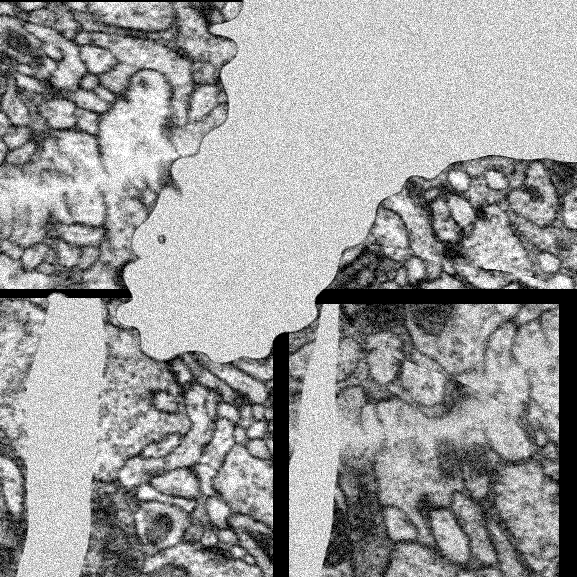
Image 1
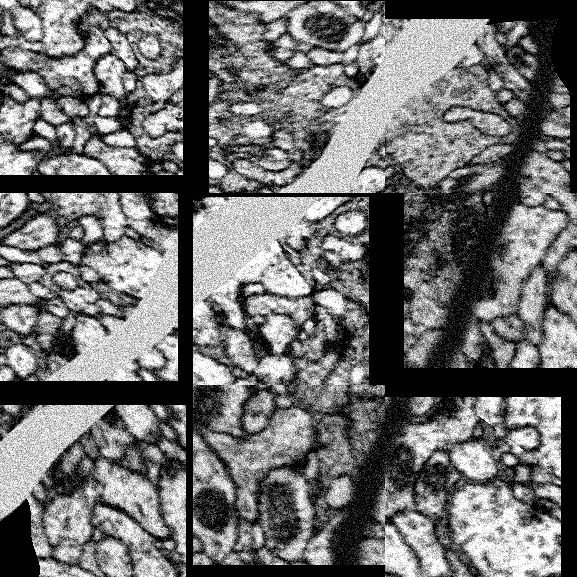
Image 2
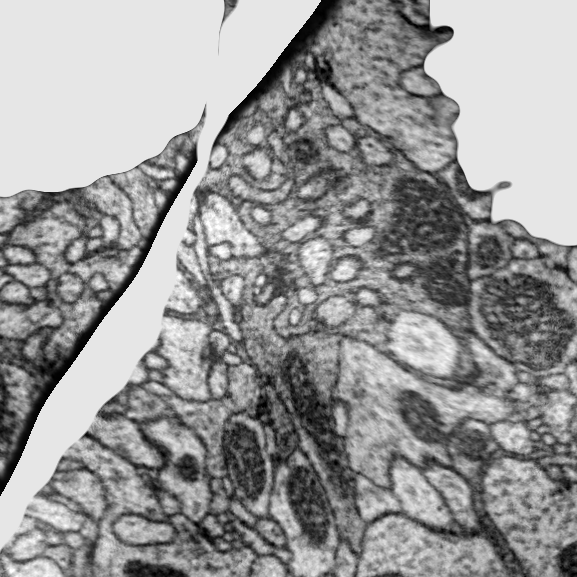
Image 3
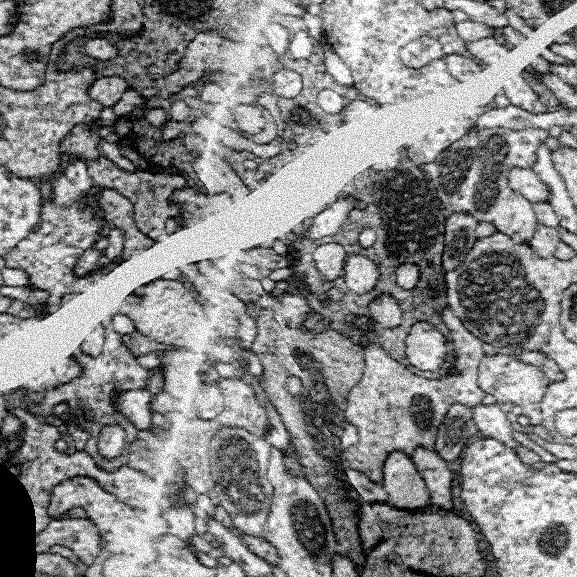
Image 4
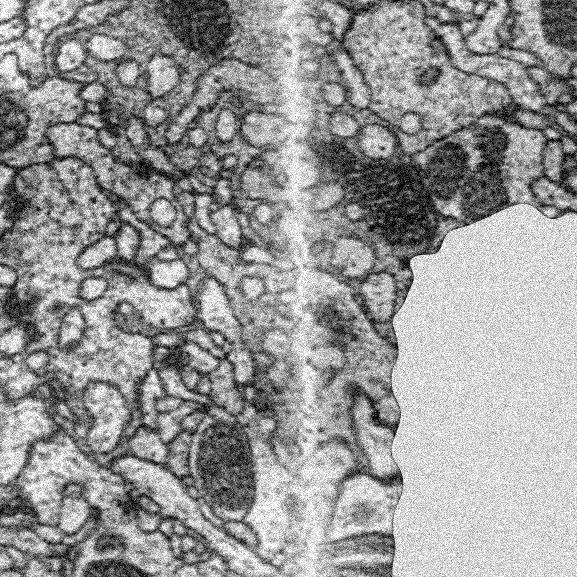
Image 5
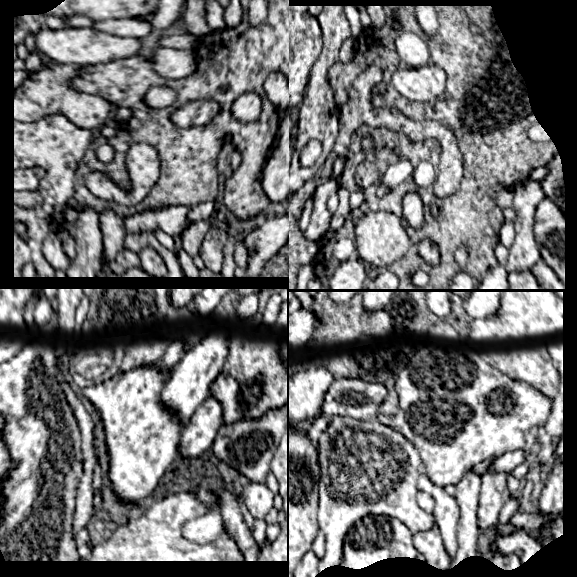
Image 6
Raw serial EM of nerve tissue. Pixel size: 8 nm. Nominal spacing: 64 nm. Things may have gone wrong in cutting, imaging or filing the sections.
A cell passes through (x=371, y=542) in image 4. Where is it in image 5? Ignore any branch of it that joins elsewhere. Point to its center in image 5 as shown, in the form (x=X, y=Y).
(x=337, y=460)

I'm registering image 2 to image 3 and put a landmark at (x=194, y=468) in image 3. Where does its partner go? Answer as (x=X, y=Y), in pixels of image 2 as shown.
(x=218, y=509)

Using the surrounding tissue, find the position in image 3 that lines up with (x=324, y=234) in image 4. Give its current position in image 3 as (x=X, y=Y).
(x=310, y=232)

